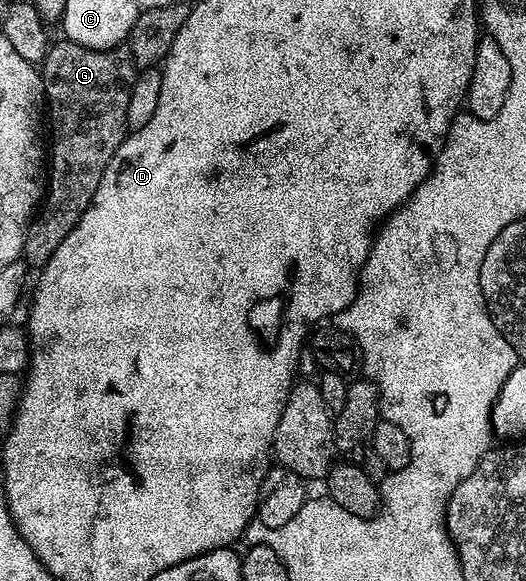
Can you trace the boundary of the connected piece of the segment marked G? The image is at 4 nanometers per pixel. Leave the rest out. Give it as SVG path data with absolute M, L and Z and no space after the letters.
M51 42L40 64L51 139L44 202L27 226L22 250L22 259L34 269L41 269L50 260L60 241L80 221L100 185L100 177L104 177L104 169L108 169L108 161L126 140L128 97L132 97L136 74L129 50L101 51L61 42Z

